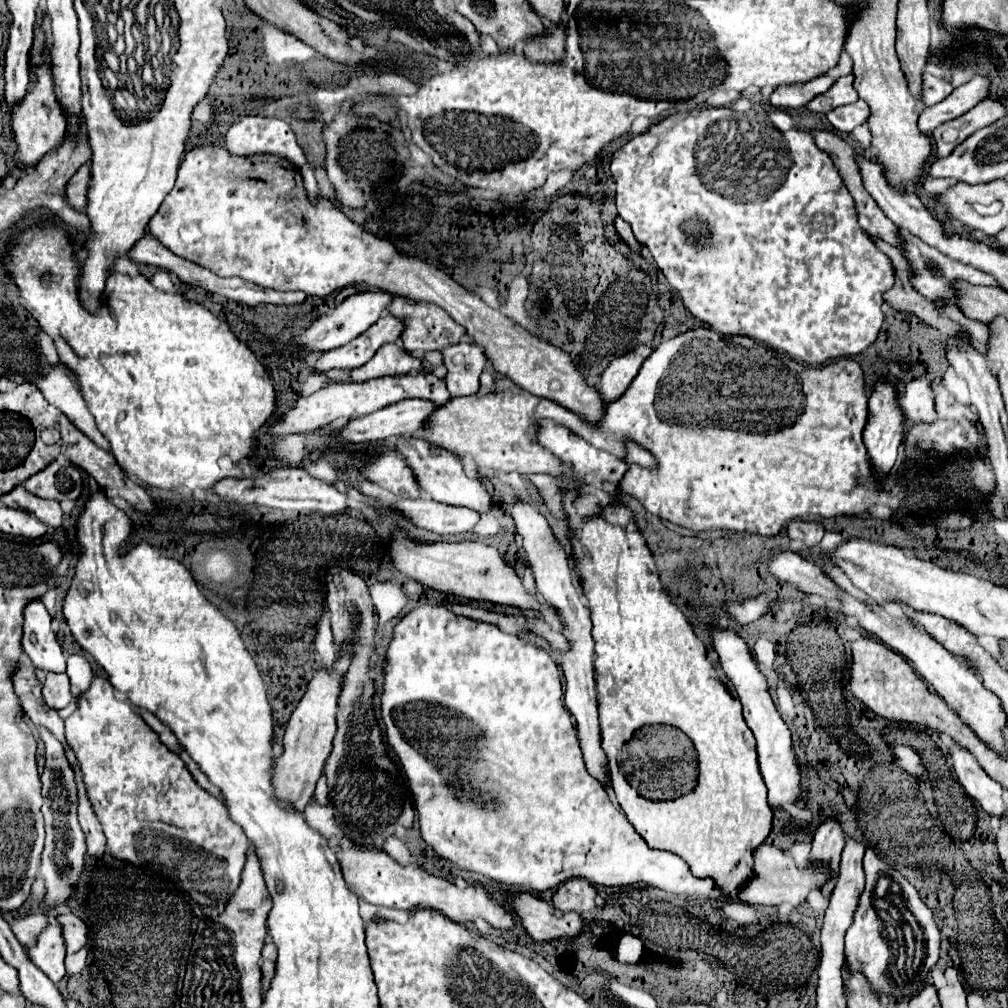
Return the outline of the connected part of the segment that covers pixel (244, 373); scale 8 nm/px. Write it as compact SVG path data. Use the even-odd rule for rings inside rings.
M31 226L27 228L23 234L17 236L13 248L9 250L9 262L7 262L7 270L13 274L19 290L21 290L21 296L25 298L25 308L27 312L39 322L41 330L47 332L55 344L57 344L57 352L59 352L59 358L63 364L67 364L79 378L79 384L81 384L81 392L83 392L83 398L87 400L87 406L89 406L89 412L95 416L95 422L97 422L97 428L101 430L101 434L111 442L111 452L117 460L117 464L121 466L121 470L141 482L141 484L149 484L149 486L187 486L187 488L213 488L217 484L217 480L223 480L223 478L245 478L245 472L243 468L239 468L241 460L251 460L255 466L259 466L253 456L255 456L255 450L257 450L257 432L267 424L267 420L273 416L275 412L275 388L271 384L271 376L267 374L265 366L255 358L255 354L243 344L239 342L233 332L229 330L229 326L213 316L207 308L195 304L195 306L187 306L185 298L181 294L171 294L171 292L161 292L161 290L155 290L149 280L145 276L123 276L123 274L117 274L113 272L107 280L107 286L105 286L105 292L103 292L103 300L101 300L101 306L95 314L87 314L87 310L81 308L81 304L77 302L77 262L73 262L73 248L65 236L65 232L61 228L53 228L53 226ZM47 272L55 274L55 280L51 284L43 284L41 282L41 276ZM221 456L233 456L233 466L231 470L221 470L217 460Z

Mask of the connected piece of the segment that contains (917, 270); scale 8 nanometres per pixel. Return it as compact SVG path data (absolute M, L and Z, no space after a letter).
M899 230L899 232L901 232L903 238L907 240L907 254L905 254L905 258L911 260L911 264L913 264L913 280L911 280L911 282L913 282L913 286L915 286L925 298L929 298L929 300L945 298L945 300L955 302L955 296L953 296L953 292L951 292L951 282L957 280L957 278L963 278L963 280L967 280L967 282L971 282L971 284L999 286L993 276L987 276L985 272L979 272L977 268L971 268L971 266L961 264L961 262L957 262L957 260L949 260L945 254L941 254L941 252L935 250L935 248L931 248L931 246L925 244L923 240L911 236L907 230Z

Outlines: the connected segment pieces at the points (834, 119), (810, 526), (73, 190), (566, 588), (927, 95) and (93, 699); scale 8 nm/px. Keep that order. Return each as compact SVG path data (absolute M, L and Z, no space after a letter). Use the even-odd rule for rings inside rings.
M857 100L855 104L849 106L839 106L827 114L829 122L839 132L851 132L855 126L863 124L867 116L869 116L869 106L863 100Z
M793 520L787 526L787 534L791 540L801 540L807 548L815 548L821 538L823 538L823 526L815 524L815 522L803 522L803 520Z
M81 166L79 172L65 184L65 200L75 212L83 212L85 200L87 200L87 176L89 166Z
M515 502L511 506L511 516L519 528L519 534L523 536L525 550L529 552L529 562L535 572L537 580L537 592L543 596L543 600L557 608L561 616L563 634L571 642L571 650L559 658L559 664L565 672L565 706L577 720L577 738L583 750L585 766L591 776L595 776L603 786L609 786L609 766L607 756L601 750L601 732L599 732L599 702L597 702L597 690L595 690L595 672L593 672L593 636L591 636L591 618L587 610L587 602L583 600L579 586L571 578L571 568L565 550L559 546L557 538L553 536L547 520L529 504Z
M923 74L923 104L933 106L947 98L953 92L953 86L947 80L941 80L933 74Z
M95 676L89 690L77 700L77 710L65 720L65 740L77 756L87 798L107 836L107 852L139 868L161 872L177 882L199 906L215 908L225 904L241 884L249 840L245 832L229 820L225 804L201 788L181 756L169 750L159 734L139 716L131 704L117 700L105 678Z

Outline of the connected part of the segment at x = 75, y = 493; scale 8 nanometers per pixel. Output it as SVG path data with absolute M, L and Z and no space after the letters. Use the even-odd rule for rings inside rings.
M57 460L45 470L33 474L25 484L29 492L47 500L77 500L83 490L81 472L77 466L61 466Z

